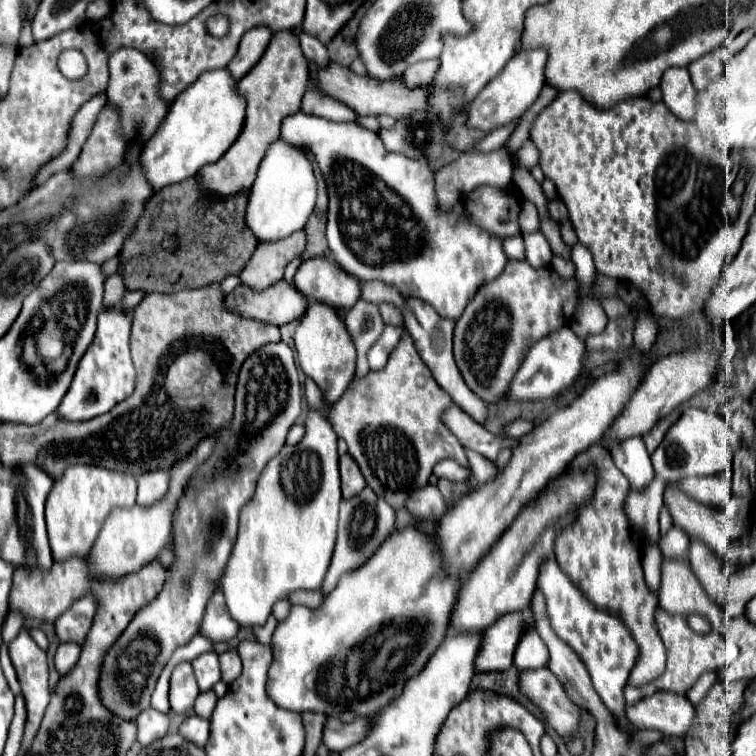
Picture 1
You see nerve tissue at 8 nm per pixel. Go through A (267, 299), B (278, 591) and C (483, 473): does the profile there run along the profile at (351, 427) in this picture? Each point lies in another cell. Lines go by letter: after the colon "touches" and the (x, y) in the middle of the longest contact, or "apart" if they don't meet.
A: apart
B: touches (331, 424)
C: touches (467, 458)

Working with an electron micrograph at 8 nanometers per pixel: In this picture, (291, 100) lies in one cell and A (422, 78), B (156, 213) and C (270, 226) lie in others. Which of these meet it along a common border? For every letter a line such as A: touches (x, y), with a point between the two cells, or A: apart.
A: apart
B: touches (218, 195)
C: touches (261, 161)

